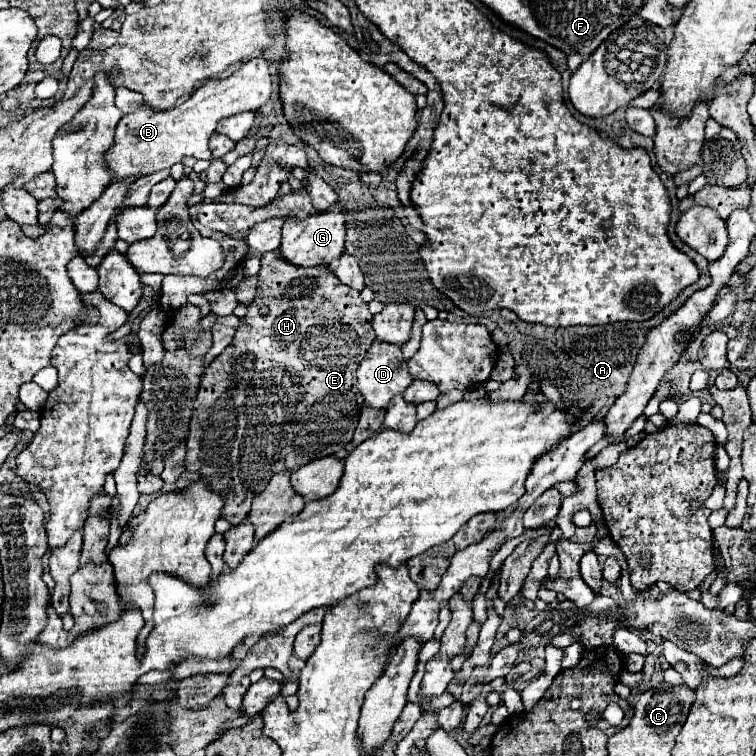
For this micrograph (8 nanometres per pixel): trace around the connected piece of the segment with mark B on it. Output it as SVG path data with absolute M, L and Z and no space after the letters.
M263 56L255 58L253 62L247 62L243 68L239 68L235 74L231 74L227 80L219 82L205 82L187 102L181 106L167 110L167 112L155 112L147 106L141 106L139 110L123 116L123 120L117 126L115 132L115 144L107 152L109 170L121 178L121 176L147 176L163 168L171 168L173 164L181 162L185 156L195 156L201 160L209 160L209 138L215 132L215 126L221 118L235 116L245 110L259 110L269 102L271 96L271 76L269 66Z

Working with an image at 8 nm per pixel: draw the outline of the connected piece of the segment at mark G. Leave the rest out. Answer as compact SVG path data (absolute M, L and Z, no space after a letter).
M335 204L329 212L307 216L305 220L289 218L283 226L283 240L279 254L295 266L329 266L345 252L345 210Z

